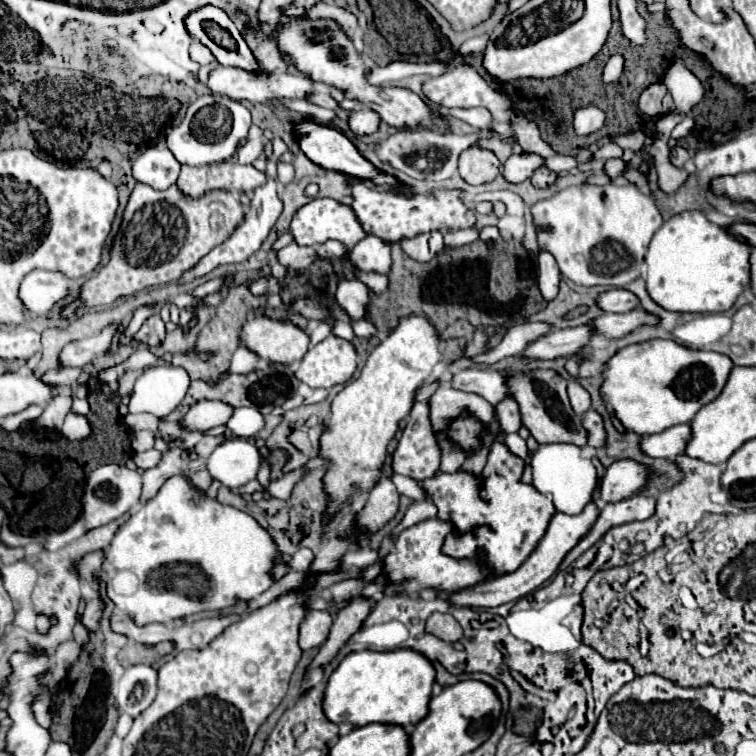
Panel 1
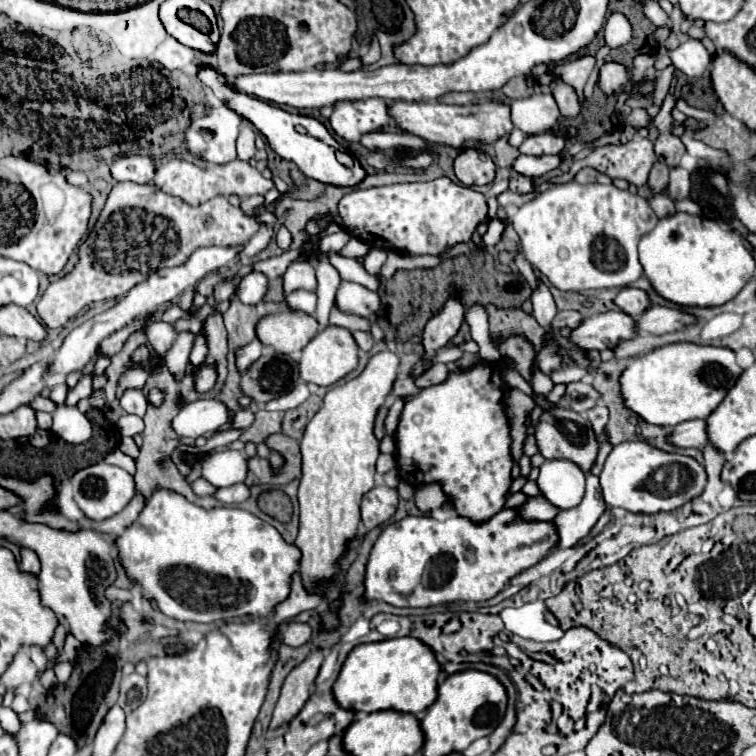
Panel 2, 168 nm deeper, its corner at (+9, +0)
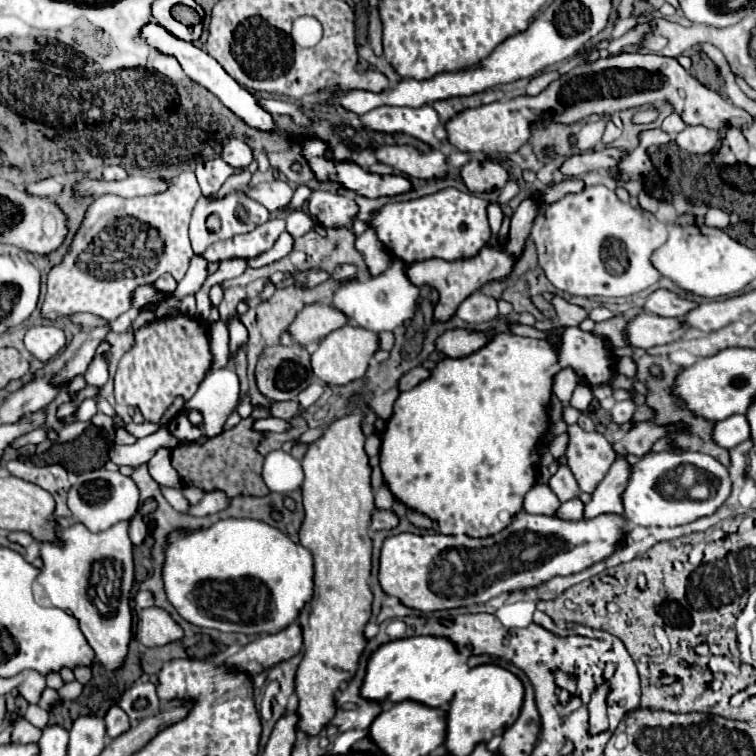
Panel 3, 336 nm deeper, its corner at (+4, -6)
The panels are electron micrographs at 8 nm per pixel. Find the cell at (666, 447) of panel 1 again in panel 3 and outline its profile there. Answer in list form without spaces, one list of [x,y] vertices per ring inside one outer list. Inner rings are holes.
[[[743,414],[729,416],[727,420],[713,424],[711,440],[721,448],[733,448],[733,446],[745,442],[747,438],[749,438],[749,424]]]

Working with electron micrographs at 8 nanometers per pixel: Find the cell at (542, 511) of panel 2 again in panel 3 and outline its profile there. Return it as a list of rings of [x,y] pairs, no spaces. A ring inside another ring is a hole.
[[[577,498],[575,500],[569,500],[569,502],[563,502],[555,516],[563,518],[563,520],[581,520],[583,518],[583,502],[579,502]]]

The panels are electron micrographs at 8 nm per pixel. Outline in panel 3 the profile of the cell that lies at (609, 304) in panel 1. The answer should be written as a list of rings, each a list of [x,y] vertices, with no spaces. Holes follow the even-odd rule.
[[[655,290],[653,294],[647,296],[647,300],[643,302],[643,310],[657,314],[657,316],[665,316],[665,318],[681,318],[685,316],[691,308],[695,308],[693,302],[689,300],[681,300],[677,294],[669,292],[669,290]]]

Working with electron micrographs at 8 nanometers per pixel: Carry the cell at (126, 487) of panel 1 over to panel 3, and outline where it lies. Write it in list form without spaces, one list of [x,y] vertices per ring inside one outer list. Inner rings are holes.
[[[105,468],[83,472],[77,476],[77,482],[69,490],[69,510],[73,516],[85,524],[91,532],[101,532],[107,530],[109,526],[129,520],[137,514],[139,508],[139,488],[137,484],[129,478],[123,476],[121,472],[111,472]]]

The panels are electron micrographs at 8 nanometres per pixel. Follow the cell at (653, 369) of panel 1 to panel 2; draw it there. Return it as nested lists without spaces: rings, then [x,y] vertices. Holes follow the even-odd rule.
[[[680,342],[680,344],[668,344],[662,348],[656,348],[654,352],[630,358],[630,366],[624,370],[620,384],[622,384],[624,402],[634,414],[638,414],[642,420],[646,420],[650,424],[676,426],[686,420],[708,418],[718,408],[718,404],[724,400],[728,390],[736,384],[740,374],[742,374],[742,368],[736,362],[734,350]]]

